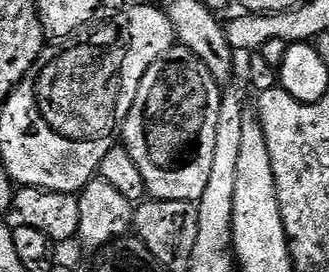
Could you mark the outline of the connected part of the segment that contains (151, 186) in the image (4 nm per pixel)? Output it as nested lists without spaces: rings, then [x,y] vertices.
[[[177,45],[172,50],[167,51],[160,60],[142,77],[142,85],[138,85],[138,97],[134,97],[134,105],[126,117],[122,128],[122,145],[134,157],[134,165],[138,165],[138,170],[142,173],[145,192],[151,198],[165,199],[166,201],[186,201],[187,203],[196,203],[206,193],[206,181],[210,181],[210,164],[214,162],[214,141],[218,138],[218,113],[220,112],[220,100],[222,98],[221,84],[216,82],[216,78],[206,69],[206,65],[192,51],[186,51],[183,47]]]

